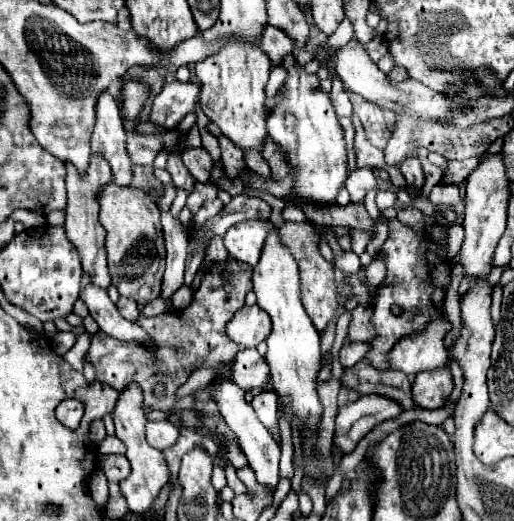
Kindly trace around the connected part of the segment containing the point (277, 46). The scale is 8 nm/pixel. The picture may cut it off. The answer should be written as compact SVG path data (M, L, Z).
M267 26L265 32L263 32L263 38L261 38L261 48L267 52L267 56L271 58L273 64L279 64L281 58L287 54L287 52L293 52L295 46L293 42L287 38L285 32L273 28L273 26Z

